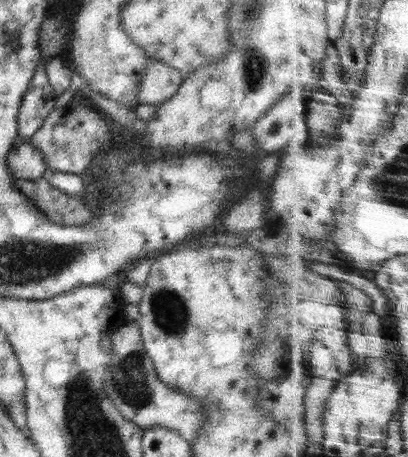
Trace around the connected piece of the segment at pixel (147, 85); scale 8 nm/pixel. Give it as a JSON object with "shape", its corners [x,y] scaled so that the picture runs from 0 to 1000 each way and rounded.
{"shape":[[[370,129],[358,131],[358,147],[338,197],[338,223],[390,230],[417,217],[439,197],[453,164],[409,138]]]}

